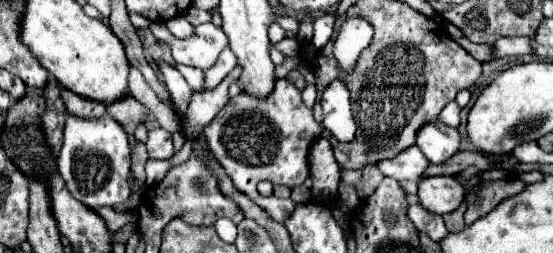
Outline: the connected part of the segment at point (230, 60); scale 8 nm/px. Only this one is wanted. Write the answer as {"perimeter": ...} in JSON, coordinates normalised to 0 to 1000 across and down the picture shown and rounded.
{"perimeter":[[[409,190],[409,198],[398,213],[394,245],[369,285],[369,356],[391,348],[394,324],[401,324],[401,316],[427,269],[427,253],[430,253],[430,245],[427,245],[427,221],[420,213],[416,190]]]}

